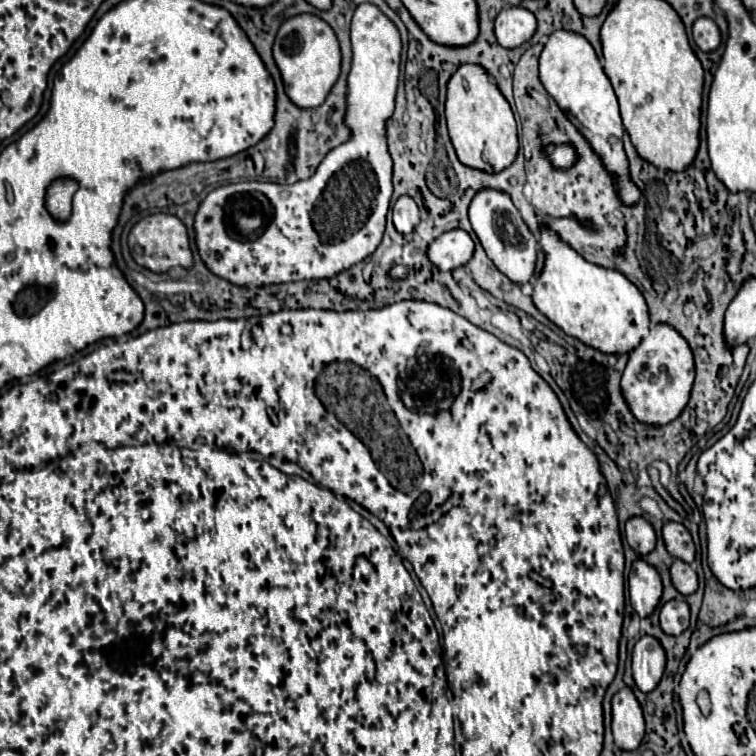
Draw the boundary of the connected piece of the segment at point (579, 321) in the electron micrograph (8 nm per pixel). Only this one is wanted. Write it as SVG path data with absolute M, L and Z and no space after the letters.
M545 223L539 227L537 241L545 253L545 265L543 265L539 277L535 279L535 283L531 285L533 287L533 291L531 291L533 305L549 321L553 321L557 327L561 327L567 335L577 337L579 341L583 341L585 345L589 345L593 349L599 349L603 353L631 353L641 343L643 335L649 331L649 313L647 313L647 305L645 305L645 299L639 293L639 289L631 281L627 281L627 277L623 273L585 261L579 253L575 253L575 249L571 249L571 245L567 245L559 237L559 233L555 233Z

